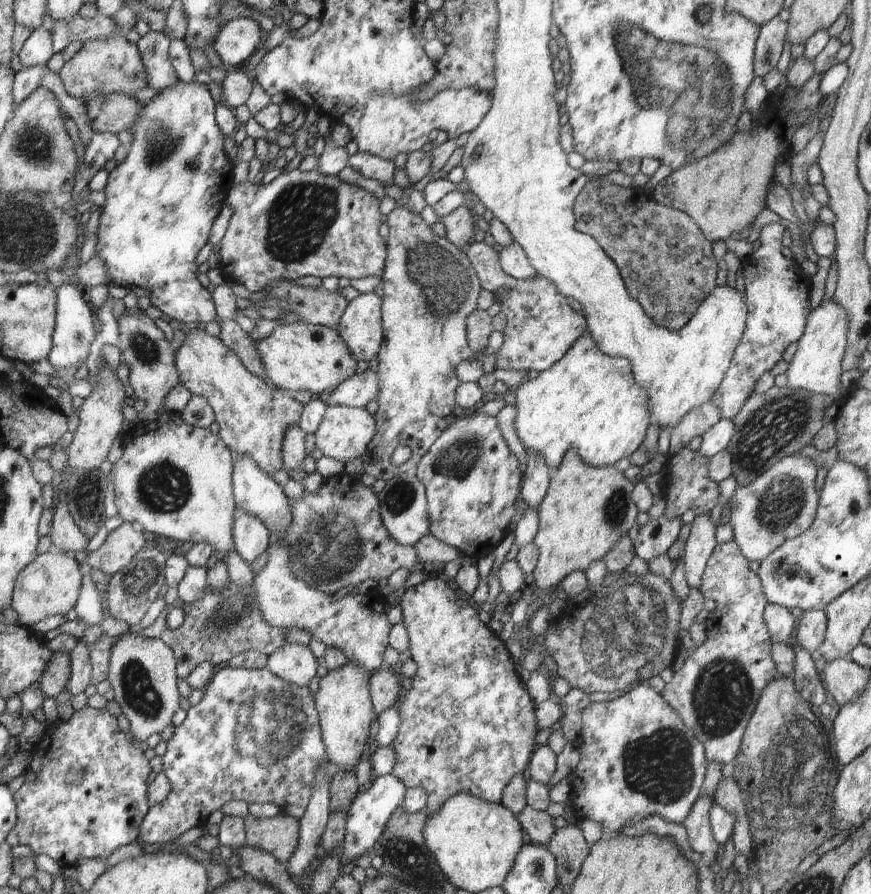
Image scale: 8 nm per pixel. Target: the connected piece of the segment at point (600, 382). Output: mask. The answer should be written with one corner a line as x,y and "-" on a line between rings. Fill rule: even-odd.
588,332
580,336
554,366
538,374
536,380
523,380
512,392
512,401
516,408
516,436
526,450
540,454
552,472
560,466
568,450
574,450
584,464
594,468
612,466
641,448
651,424
648,396
634,382
630,364
622,358
610,358
600,352
598,344
595,344

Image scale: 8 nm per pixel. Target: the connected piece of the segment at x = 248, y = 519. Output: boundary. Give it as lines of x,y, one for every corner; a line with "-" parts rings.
236,506
234,510
234,545
238,556
249,566
269,546
270,532
256,518

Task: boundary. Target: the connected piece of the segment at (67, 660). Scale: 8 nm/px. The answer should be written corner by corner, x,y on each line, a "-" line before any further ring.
56,652
50,658
50,664
46,664
46,672
42,672
40,689
43,696
55,699
66,690
71,674
71,658
66,652

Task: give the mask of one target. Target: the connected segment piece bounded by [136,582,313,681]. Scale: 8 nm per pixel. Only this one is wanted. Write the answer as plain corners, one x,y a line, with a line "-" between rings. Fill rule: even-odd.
232,582
226,584
224,592
206,588
206,592
200,592
198,600
192,604
186,604
180,598
174,600
173,604
166,605
152,626
145,629
138,627
136,634
144,638
159,639
174,652
180,681
186,680
196,666
206,662
218,665
230,663
234,656
248,651
257,651
268,657
276,650
280,650
284,644
309,646
313,637
308,630
300,628
282,630
270,627
258,610
254,584
246,592
246,588
238,590
238,586
234,586
-
172,608
182,608
185,613
184,622
176,630
169,629
167,625
167,617

